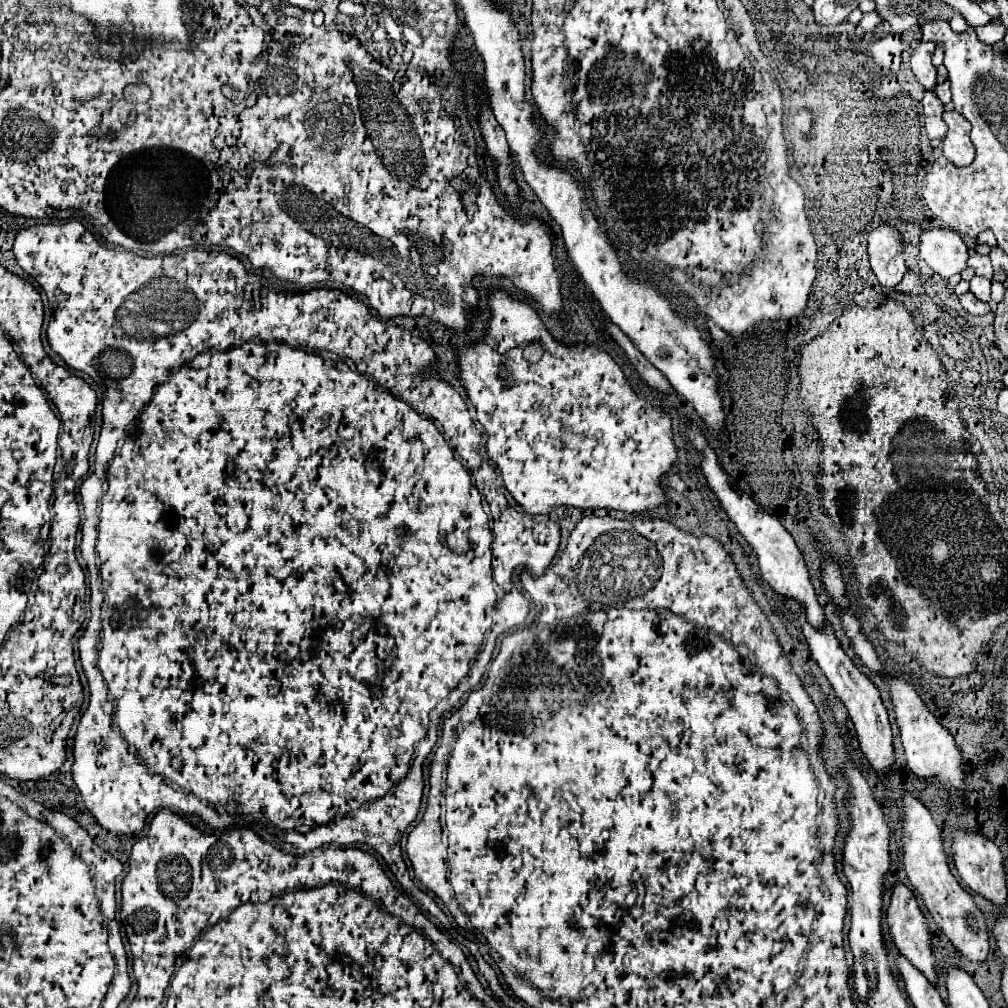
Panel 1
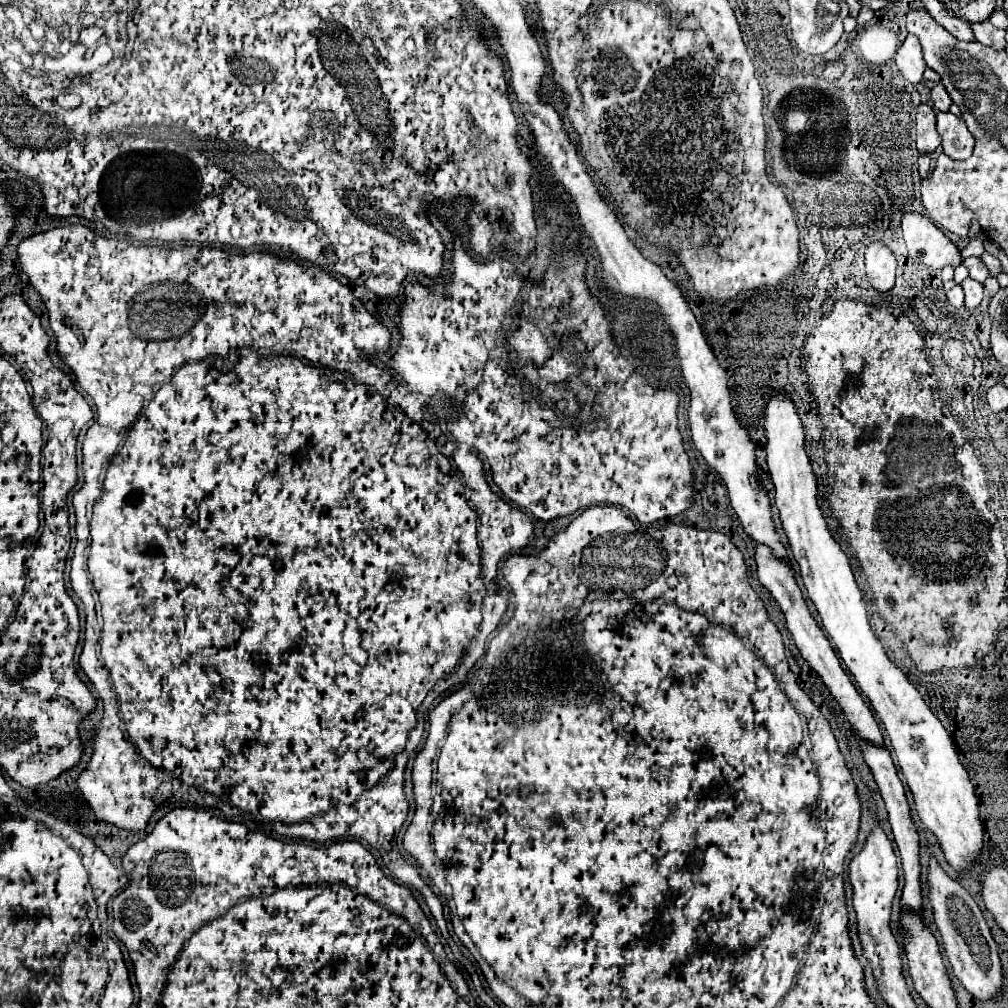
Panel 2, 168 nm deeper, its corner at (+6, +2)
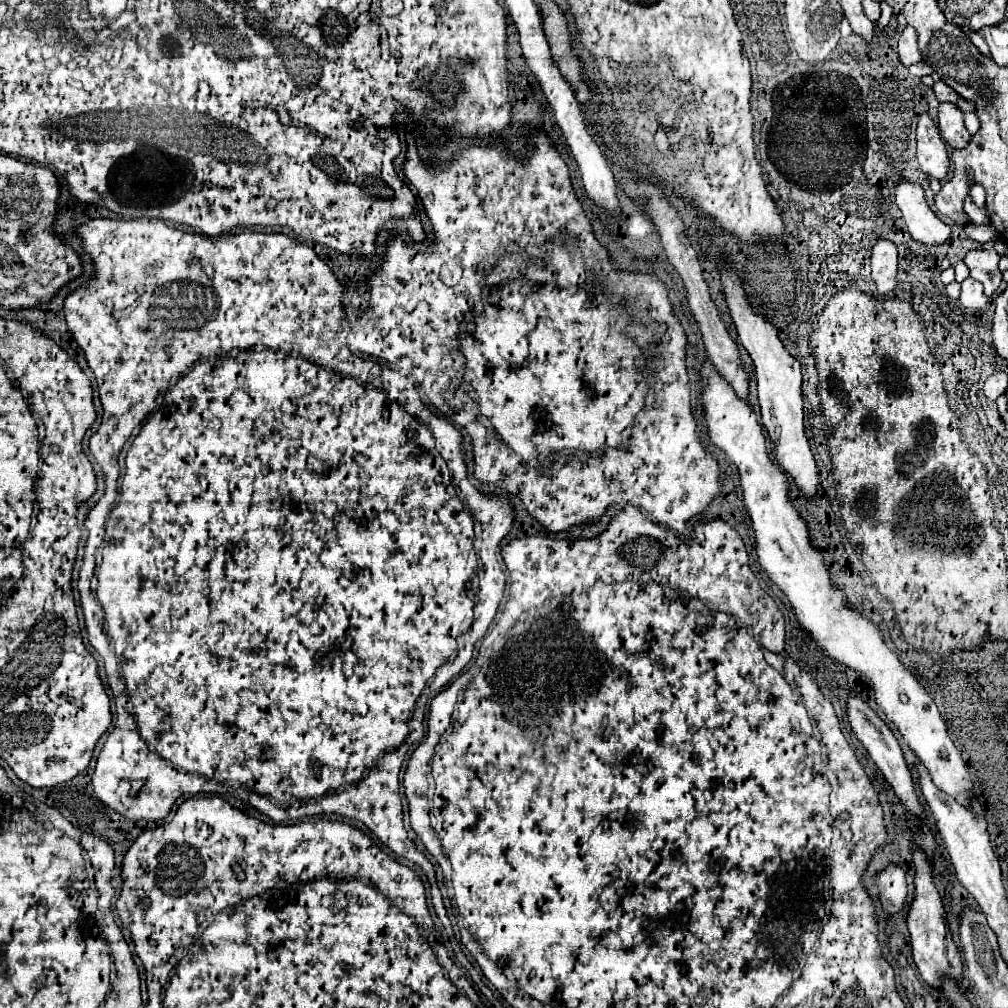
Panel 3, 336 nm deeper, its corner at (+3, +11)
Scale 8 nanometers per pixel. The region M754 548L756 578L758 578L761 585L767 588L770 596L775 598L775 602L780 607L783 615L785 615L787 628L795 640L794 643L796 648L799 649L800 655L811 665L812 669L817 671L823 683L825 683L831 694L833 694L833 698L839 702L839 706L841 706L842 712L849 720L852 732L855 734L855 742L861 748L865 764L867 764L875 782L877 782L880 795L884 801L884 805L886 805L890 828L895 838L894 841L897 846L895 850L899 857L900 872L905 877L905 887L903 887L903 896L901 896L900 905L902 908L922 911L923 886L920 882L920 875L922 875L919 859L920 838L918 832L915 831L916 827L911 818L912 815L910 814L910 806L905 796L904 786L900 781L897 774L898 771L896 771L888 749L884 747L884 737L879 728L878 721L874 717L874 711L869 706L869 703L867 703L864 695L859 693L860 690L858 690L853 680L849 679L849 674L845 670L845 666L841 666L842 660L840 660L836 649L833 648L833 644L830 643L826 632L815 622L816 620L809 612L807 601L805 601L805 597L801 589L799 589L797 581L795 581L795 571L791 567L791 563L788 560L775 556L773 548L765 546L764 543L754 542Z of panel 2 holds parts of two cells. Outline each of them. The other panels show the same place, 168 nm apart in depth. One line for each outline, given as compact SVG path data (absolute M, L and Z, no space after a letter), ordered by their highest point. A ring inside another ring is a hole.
M754 542L754 548L756 578L758 578L761 585L767 588L770 596L775 598L775 602L780 607L783 615L785 615L787 628L795 640L794 643L796 648L799 649L800 655L811 665L812 669L817 671L823 683L833 694L833 698L839 702L842 712L849 720L852 732L856 736L868 739L876 745L884 746L884 737L879 728L878 721L874 717L874 711L869 706L869 703L867 703L864 695L859 693L860 690L858 690L853 680L849 679L849 674L845 670L845 666L841 666L842 660L840 660L836 649L833 648L833 644L830 643L826 632L815 622L816 620L809 612L807 601L805 601L805 597L801 589L799 589L797 581L795 581L795 571L791 567L791 563L788 560L775 556L773 548L765 546L764 543Z
M854 736L855 742L858 743L859 748L861 748L862 756L873 775L875 782L880 792L880 795L886 805L886 811L888 813L888 821L890 823L890 828L892 829L893 837L895 838L896 851L899 857L900 872L904 875L905 887L903 887L903 893L901 896L900 905L902 908L907 908L910 910L920 910L922 911L922 897L923 897L923 886L920 882L920 875L922 875L920 867L920 838L918 832L915 831L914 821L911 818L910 806L908 805L908 800L905 796L904 786L900 781L899 775L897 774L893 759L891 755L884 746L879 746L872 741L861 738L859 736Z

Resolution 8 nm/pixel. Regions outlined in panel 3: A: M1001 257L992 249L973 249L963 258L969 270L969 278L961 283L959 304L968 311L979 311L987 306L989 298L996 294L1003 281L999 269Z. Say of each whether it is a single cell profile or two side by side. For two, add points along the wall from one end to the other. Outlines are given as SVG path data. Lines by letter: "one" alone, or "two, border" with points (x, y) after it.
A: two, border (969, 277), (973, 277), (980, 283), (982, 291), (988, 299)

